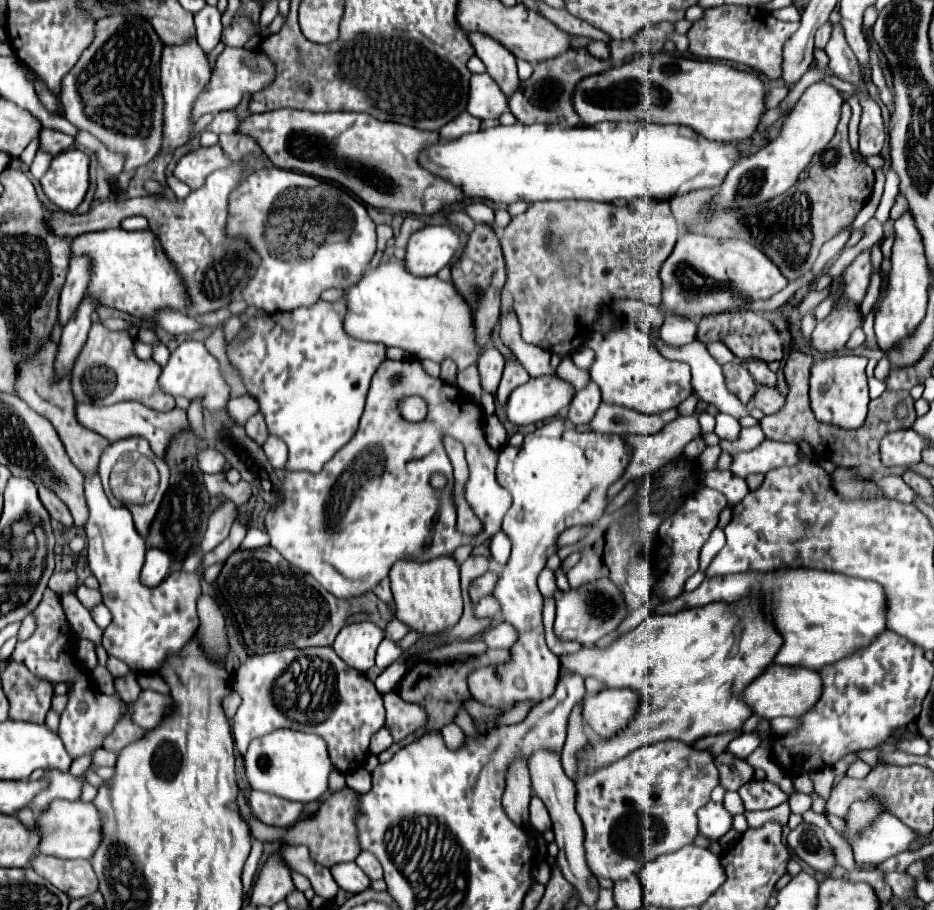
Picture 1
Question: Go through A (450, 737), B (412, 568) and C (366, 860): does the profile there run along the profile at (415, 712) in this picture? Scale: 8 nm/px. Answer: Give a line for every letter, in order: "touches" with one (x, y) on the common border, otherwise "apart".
A: apart
B: apart
C: apart

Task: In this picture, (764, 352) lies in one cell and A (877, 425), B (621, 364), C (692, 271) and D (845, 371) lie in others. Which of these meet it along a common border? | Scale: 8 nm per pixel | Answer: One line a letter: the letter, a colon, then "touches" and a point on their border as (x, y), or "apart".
A: touches (776, 330)
B: apart
C: touches (718, 312)
D: apart

